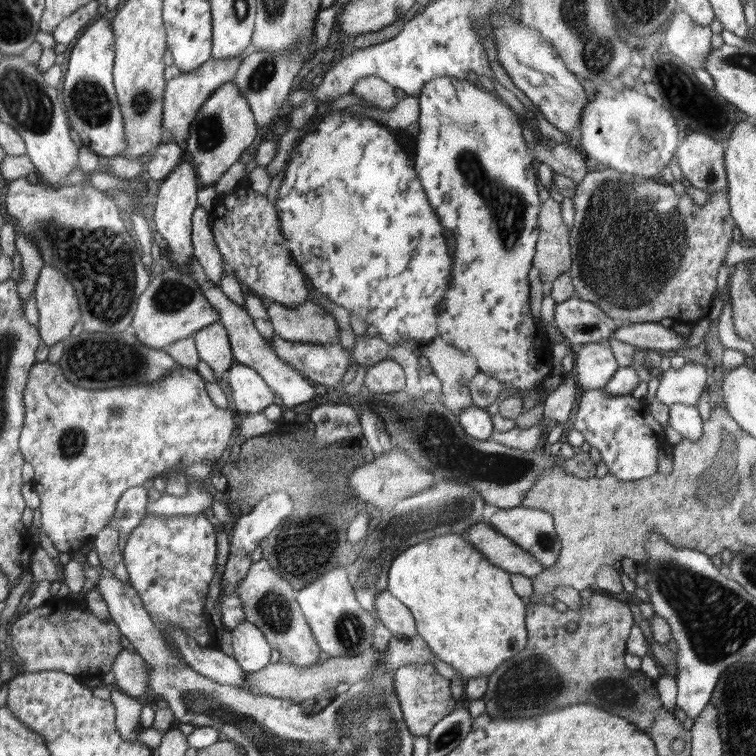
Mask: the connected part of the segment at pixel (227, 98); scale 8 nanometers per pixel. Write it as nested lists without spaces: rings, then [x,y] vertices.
[[[234,80],[222,84],[207,98],[190,124],[188,137],[183,147],[186,157],[194,168],[194,173],[202,187],[215,182],[231,168],[256,138],[257,128],[252,112],[234,86]]]

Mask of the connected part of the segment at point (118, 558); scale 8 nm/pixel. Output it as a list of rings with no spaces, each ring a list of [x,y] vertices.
[[[114,524],[104,526],[91,540],[93,548],[98,553],[100,566],[110,569],[116,578],[128,583],[126,564],[124,564],[120,548],[118,548],[118,531]]]

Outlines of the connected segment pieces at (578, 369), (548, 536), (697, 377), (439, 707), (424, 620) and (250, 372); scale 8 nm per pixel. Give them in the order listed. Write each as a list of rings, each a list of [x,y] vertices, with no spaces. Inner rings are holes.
[[[586,343],[574,348],[574,375],[581,389],[602,388],[618,370],[619,364],[608,343]]]
[[[524,506],[500,509],[491,516],[490,525],[514,541],[520,548],[529,552],[545,568],[550,568],[556,564],[562,543],[555,531],[554,520],[549,512]]]
[[[687,362],[680,370],[669,368],[667,372],[662,372],[660,377],[655,381],[658,382],[656,398],[665,405],[686,404],[686,406],[697,406],[698,400],[702,398],[702,392],[707,386],[708,374],[705,366],[699,363]]]
[[[430,663],[400,666],[394,670],[394,687],[401,704],[404,722],[414,736],[428,736],[434,725],[451,714],[457,705],[450,692],[450,680],[442,677]]]
[[[438,534],[398,554],[389,568],[387,592],[411,611],[417,635],[423,639],[427,648],[432,650],[432,654],[448,666],[452,666],[463,680],[489,676],[502,662],[510,660],[512,656],[526,649],[527,601],[514,592],[510,573],[490,564],[488,558],[482,552],[478,552],[468,540],[462,538],[461,534]]]
[[[235,360],[225,377],[228,378],[228,384],[232,388],[234,408],[238,412],[262,413],[267,406],[274,404],[275,392],[254,368]]]

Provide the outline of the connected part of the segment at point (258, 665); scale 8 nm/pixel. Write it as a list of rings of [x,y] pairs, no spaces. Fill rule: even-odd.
[[[242,621],[231,632],[233,657],[244,671],[255,673],[270,663],[270,646],[256,625]]]

